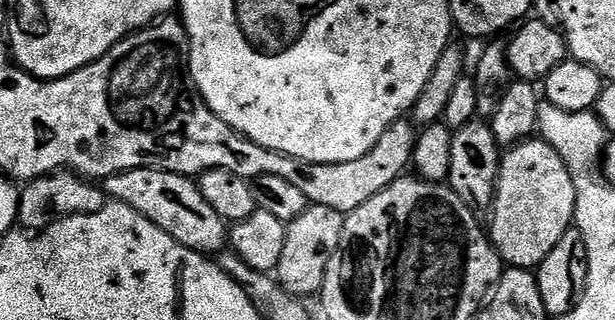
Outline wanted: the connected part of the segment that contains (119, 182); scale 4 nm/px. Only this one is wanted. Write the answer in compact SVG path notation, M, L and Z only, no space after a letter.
M132 169L104 178L103 189L112 200L123 203L139 215L151 219L155 227L167 231L180 245L194 249L196 253L217 255L227 245L227 223L203 199L197 181L178 173L162 169Z

